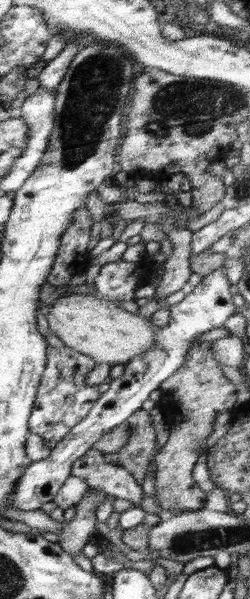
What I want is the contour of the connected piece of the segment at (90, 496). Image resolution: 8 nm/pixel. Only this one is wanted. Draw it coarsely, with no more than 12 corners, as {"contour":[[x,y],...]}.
{"contour":[[89,488],[75,504],[58,544],[76,557],[96,532],[96,508],[106,499]]}

